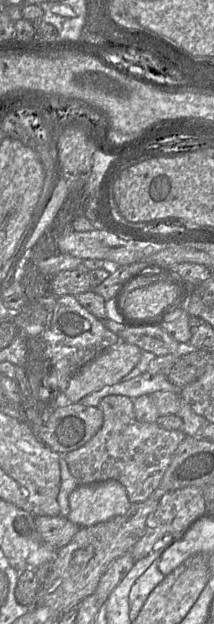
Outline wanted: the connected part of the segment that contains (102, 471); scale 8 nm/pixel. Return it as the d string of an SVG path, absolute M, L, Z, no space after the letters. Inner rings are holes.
M105 396L100 401L99 407L103 411L103 425L85 445L66 454L69 470L79 485L116 480L125 487L131 503L143 502L150 498L159 487L178 446L186 438L186 434L182 430L164 429L157 422L139 422L134 413L134 400L127 396Z

